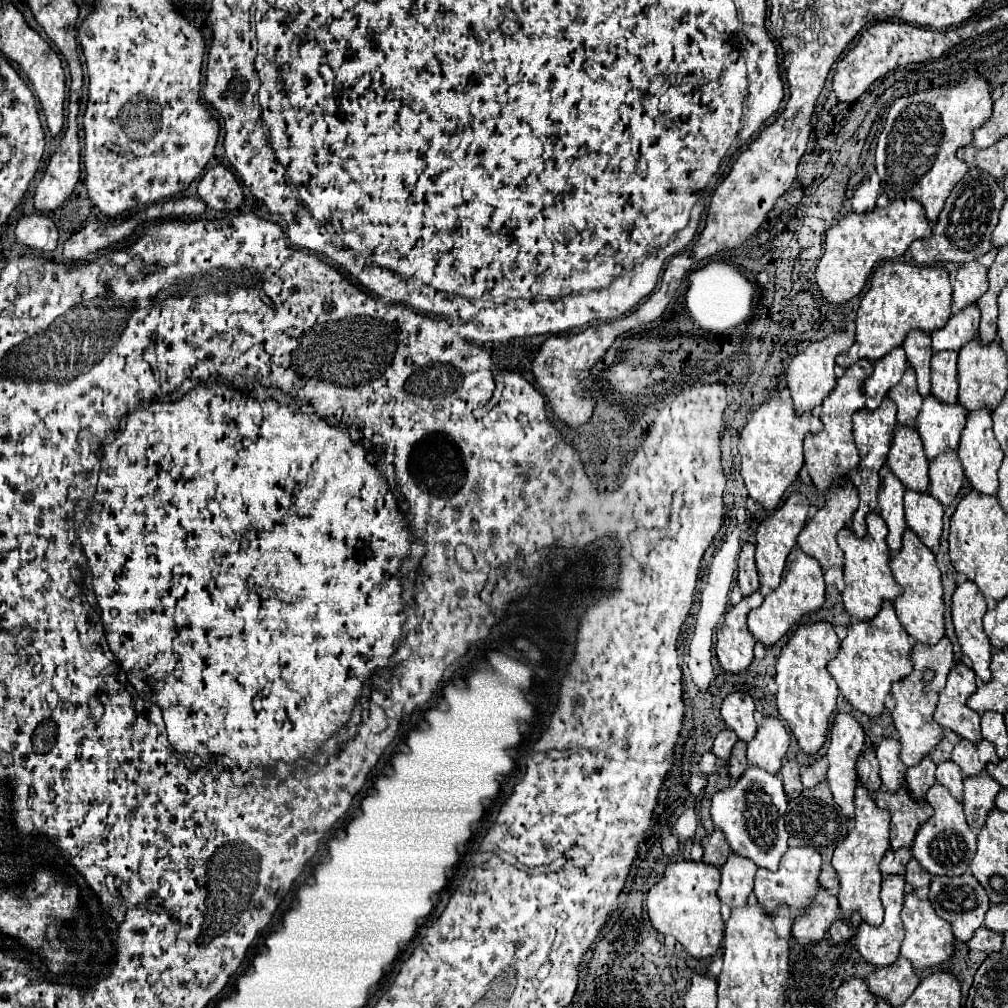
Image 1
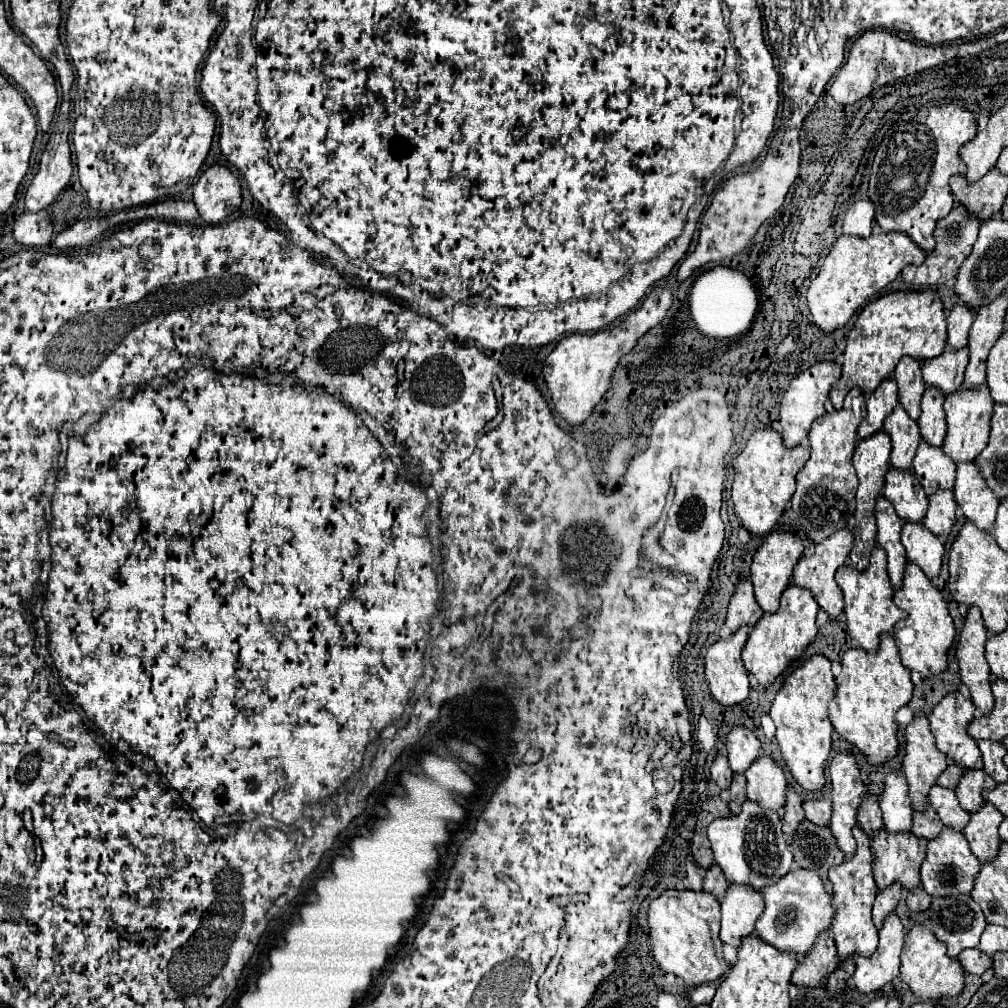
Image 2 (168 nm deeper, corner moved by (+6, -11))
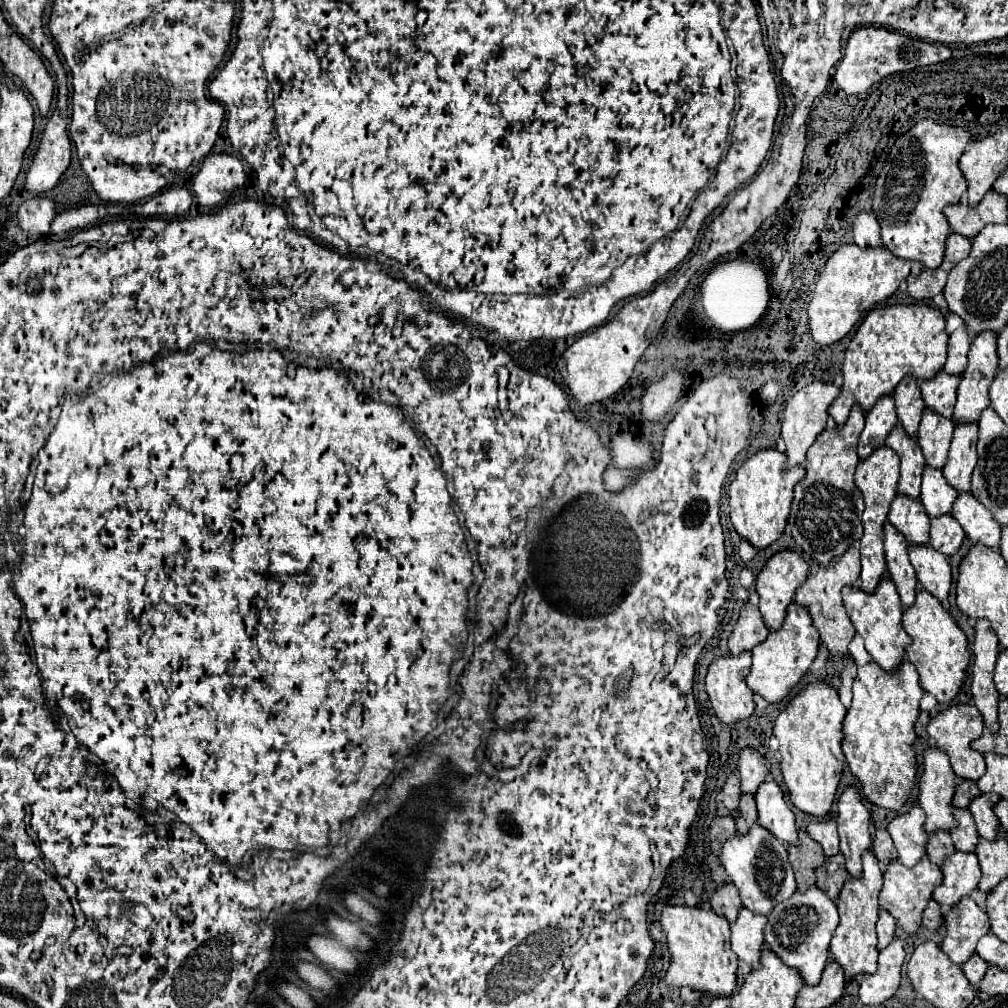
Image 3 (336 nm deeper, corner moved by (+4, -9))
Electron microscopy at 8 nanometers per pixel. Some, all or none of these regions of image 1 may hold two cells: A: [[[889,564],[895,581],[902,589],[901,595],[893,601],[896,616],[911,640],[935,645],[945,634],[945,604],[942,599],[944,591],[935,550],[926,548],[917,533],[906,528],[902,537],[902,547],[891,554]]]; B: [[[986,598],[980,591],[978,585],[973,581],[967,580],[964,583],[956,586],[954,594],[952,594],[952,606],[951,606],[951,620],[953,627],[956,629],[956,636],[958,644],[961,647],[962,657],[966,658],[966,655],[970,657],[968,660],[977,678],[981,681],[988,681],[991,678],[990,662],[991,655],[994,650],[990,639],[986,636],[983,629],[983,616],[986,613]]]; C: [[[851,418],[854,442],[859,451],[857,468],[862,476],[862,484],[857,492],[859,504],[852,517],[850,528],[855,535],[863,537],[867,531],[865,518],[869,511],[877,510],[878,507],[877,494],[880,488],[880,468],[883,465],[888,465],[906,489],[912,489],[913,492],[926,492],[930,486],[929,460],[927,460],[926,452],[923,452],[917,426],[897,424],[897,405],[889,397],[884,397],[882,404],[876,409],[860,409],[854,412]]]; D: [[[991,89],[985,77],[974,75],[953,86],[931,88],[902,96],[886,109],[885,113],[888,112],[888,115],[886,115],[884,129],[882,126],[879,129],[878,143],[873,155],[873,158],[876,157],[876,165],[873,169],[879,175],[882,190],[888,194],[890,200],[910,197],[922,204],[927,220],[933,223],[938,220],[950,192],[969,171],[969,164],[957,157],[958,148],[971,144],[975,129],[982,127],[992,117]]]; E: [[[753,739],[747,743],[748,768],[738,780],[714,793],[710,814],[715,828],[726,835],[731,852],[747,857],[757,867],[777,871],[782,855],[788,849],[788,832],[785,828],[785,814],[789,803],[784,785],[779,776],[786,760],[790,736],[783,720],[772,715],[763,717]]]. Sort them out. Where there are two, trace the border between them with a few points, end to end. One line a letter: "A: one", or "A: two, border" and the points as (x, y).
A: one
B: one
C: two, border (897, 424), (889, 442), (884, 461), (885, 464)
D: one
E: two, border (749, 764), (754, 764), (769, 772), (778, 774)

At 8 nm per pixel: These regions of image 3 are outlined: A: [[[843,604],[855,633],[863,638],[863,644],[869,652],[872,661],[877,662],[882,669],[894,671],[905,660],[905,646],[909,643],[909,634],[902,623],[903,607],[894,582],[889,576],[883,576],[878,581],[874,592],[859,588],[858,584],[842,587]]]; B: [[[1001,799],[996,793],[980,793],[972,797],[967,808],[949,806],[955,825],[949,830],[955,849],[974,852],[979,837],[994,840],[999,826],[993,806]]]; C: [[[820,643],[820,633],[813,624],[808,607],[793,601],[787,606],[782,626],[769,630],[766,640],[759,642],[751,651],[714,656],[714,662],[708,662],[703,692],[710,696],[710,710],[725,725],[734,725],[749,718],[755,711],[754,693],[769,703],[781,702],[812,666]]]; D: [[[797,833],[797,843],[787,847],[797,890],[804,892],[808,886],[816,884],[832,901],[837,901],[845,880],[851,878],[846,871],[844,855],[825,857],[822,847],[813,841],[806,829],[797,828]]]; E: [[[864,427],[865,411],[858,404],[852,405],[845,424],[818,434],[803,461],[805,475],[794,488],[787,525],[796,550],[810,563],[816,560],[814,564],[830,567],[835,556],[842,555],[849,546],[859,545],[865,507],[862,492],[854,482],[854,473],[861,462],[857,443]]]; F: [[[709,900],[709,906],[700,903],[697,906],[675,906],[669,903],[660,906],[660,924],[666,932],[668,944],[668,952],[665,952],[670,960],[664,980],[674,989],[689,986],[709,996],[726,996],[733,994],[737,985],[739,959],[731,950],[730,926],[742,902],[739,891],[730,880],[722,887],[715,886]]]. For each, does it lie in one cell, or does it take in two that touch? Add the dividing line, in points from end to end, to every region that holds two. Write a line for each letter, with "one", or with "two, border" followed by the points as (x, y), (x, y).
A: one
B: two, border (967, 808), (973, 818), (979, 836)
C: two, border (751, 651), (745, 682), (755, 692)
D: two, border (825, 857), (814, 869), (816, 883)
E: one
F: two, border (709, 906), (722, 914), (730, 923)

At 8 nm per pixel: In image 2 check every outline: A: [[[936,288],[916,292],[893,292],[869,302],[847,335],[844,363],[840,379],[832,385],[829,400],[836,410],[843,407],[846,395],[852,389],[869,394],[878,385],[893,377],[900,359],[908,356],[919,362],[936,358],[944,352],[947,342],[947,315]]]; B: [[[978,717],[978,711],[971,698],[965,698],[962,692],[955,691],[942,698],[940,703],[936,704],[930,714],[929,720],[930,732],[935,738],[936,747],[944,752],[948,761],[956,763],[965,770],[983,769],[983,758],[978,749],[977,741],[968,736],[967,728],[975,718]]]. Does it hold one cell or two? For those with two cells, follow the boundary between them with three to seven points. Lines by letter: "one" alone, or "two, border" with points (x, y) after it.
A: one
B: one

